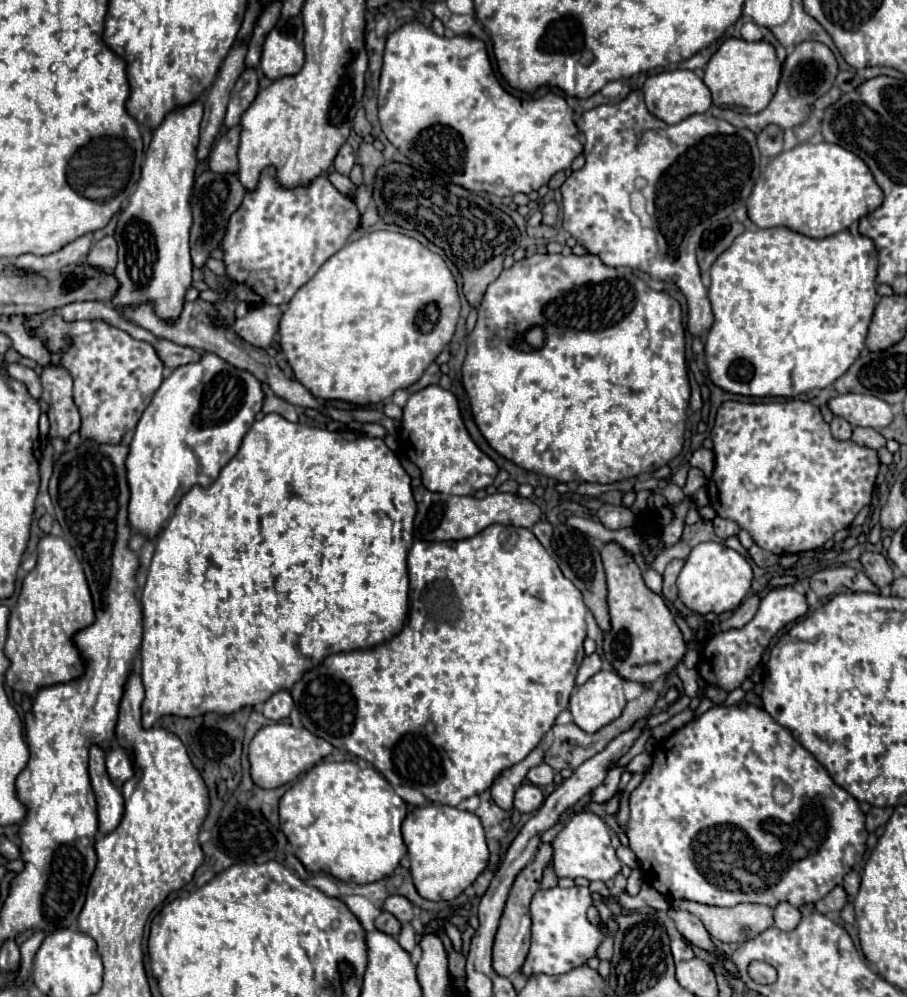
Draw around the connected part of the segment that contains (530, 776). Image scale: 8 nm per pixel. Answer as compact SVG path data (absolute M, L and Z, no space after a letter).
M543 763L543 765L539 765L539 767L533 767L529 773L527 773L527 781L531 781L533 785L551 785L553 783L553 775L555 775L555 771L547 765L547 763Z

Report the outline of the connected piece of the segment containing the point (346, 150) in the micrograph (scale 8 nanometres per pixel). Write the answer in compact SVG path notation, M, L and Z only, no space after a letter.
M345 143L345 145L339 149L333 167L335 167L335 171L339 171L339 173L343 173L343 175L349 175L349 171L351 171L353 165L355 165L355 153L353 153L351 145Z

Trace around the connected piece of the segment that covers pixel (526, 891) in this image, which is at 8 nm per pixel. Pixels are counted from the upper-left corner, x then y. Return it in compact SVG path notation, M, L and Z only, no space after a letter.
M541 843L535 859L517 875L517 879L515 879L515 883L511 887L511 893L509 893L509 899L507 899L507 905L505 905L505 911L503 911L503 917L501 917L497 935L495 935L495 945L493 945L493 969L499 975L503 975L503 977L509 977L511 973L519 971L521 965L523 965L523 961L525 961L525 957L527 957L529 941L531 941L529 903L531 903L535 891L539 889L543 869L551 863L551 857L553 857L551 843Z

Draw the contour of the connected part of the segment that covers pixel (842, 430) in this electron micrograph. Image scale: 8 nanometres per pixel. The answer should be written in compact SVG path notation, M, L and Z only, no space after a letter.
M833 417L833 421L831 421L831 433L833 433L833 437L835 439L851 439L851 431L853 431L853 427L843 419L843 417Z

